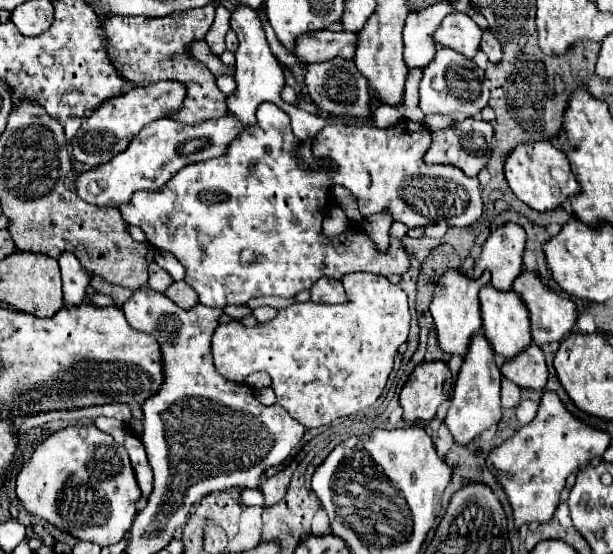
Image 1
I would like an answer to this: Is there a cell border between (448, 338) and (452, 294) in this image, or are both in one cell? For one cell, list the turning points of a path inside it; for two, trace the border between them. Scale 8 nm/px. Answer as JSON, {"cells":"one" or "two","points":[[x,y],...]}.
{"cells":"one","points":[[452,332]]}

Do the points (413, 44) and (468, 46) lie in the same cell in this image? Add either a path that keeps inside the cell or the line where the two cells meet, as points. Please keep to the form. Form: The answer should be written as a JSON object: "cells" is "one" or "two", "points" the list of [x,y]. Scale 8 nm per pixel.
{"cells":"two","points":[[437,46],[434,39],[437,28],[441,26],[443,18],[454,11]]}

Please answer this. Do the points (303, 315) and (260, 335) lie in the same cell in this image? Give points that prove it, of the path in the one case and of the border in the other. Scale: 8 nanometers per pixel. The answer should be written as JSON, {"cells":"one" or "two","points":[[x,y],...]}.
{"cells":"one","points":[[289,337]]}

